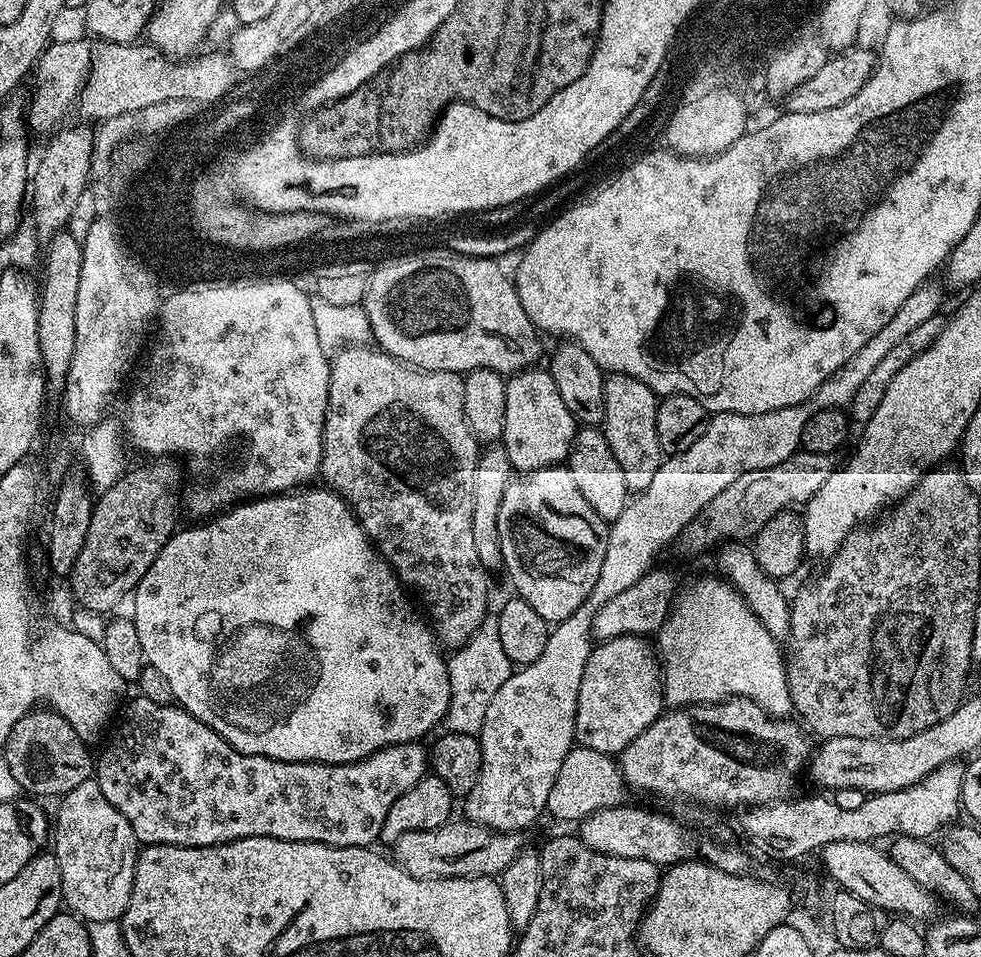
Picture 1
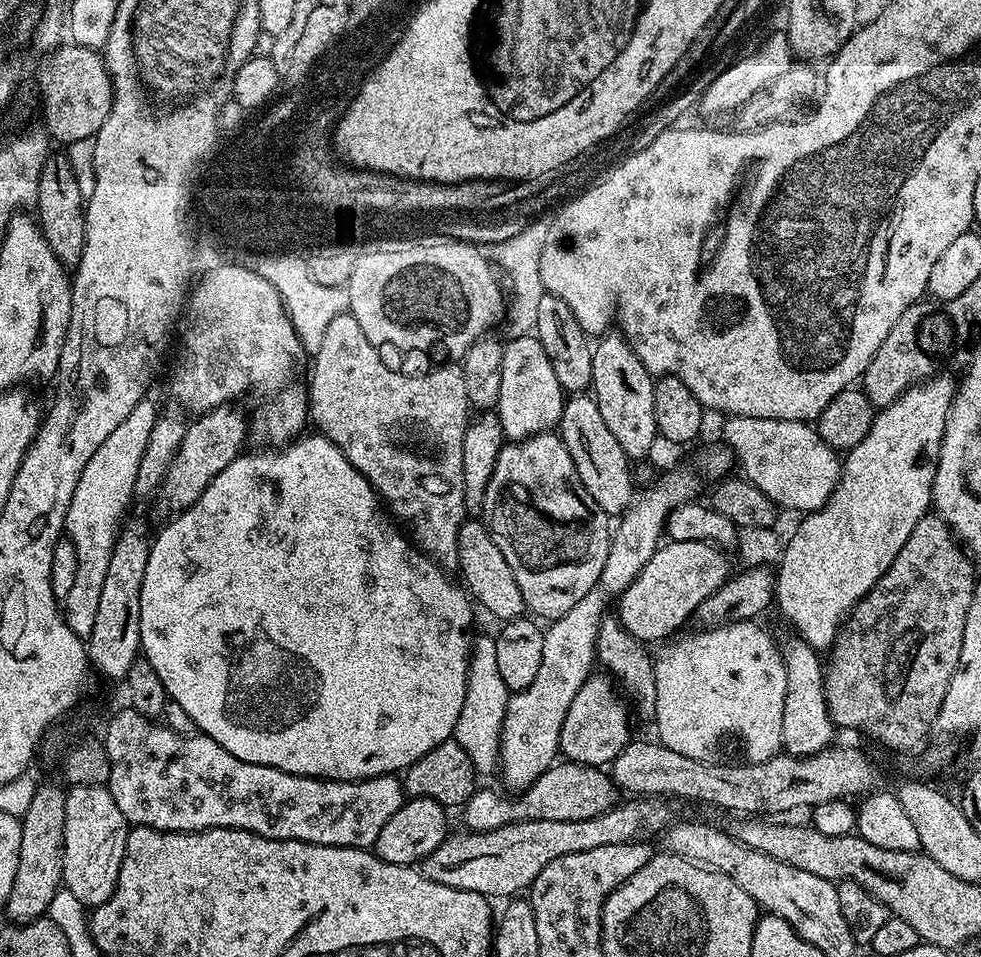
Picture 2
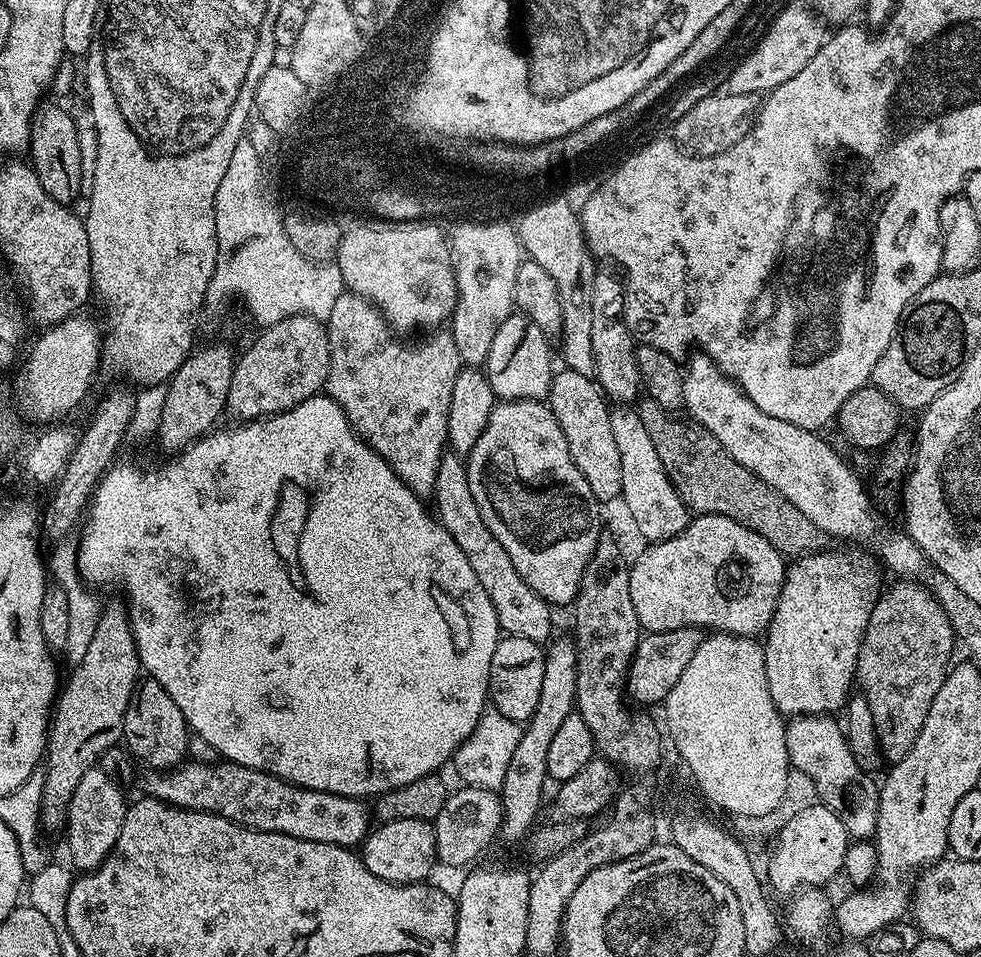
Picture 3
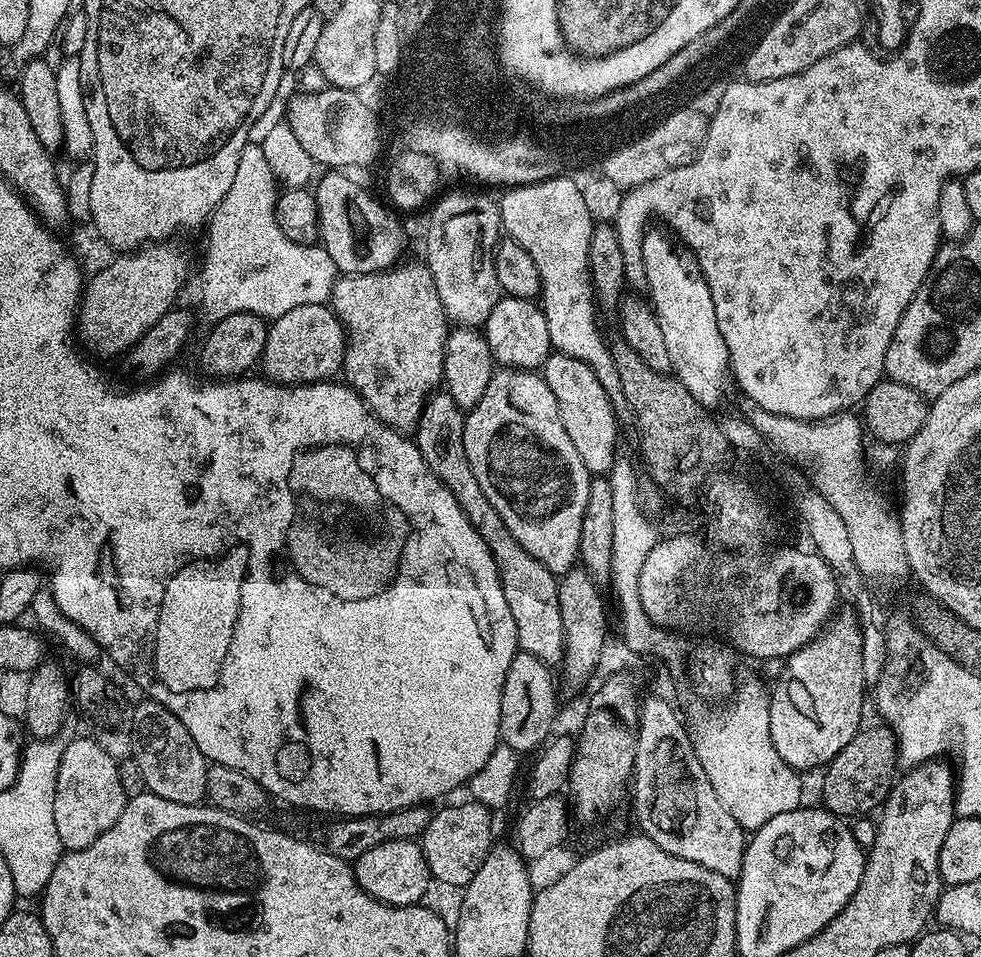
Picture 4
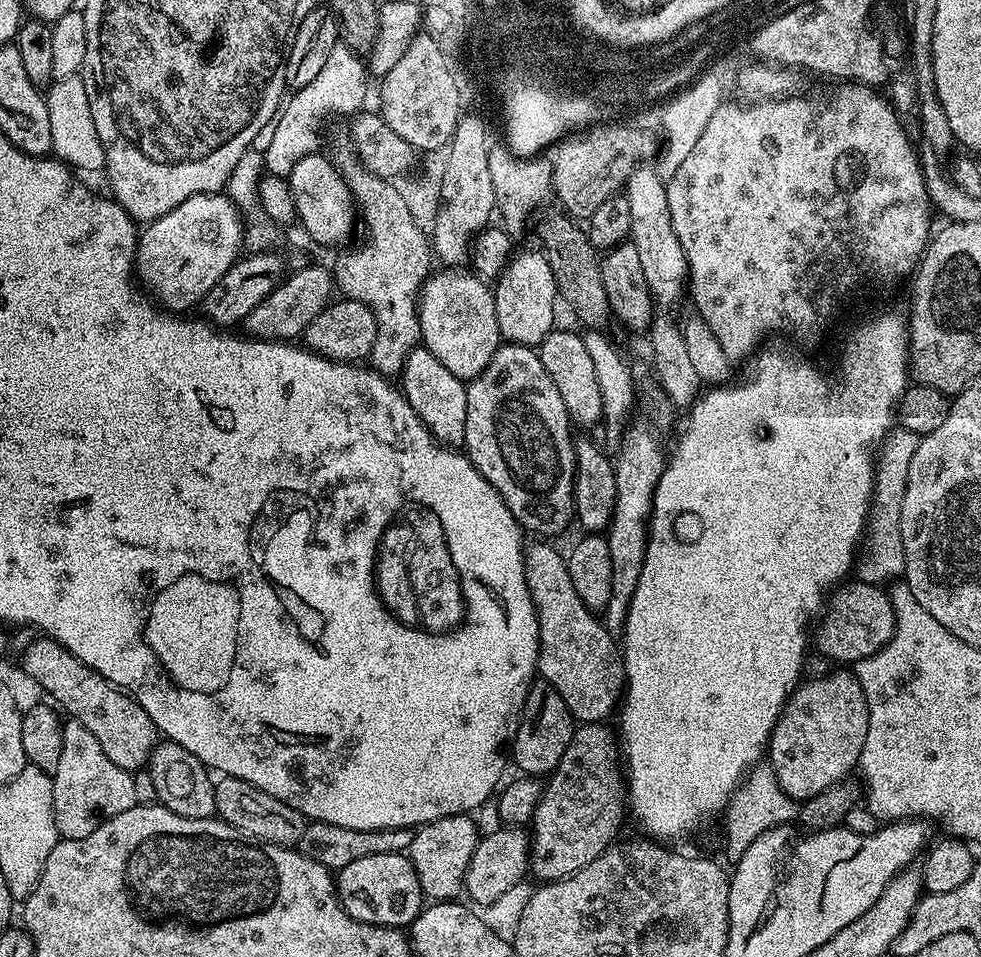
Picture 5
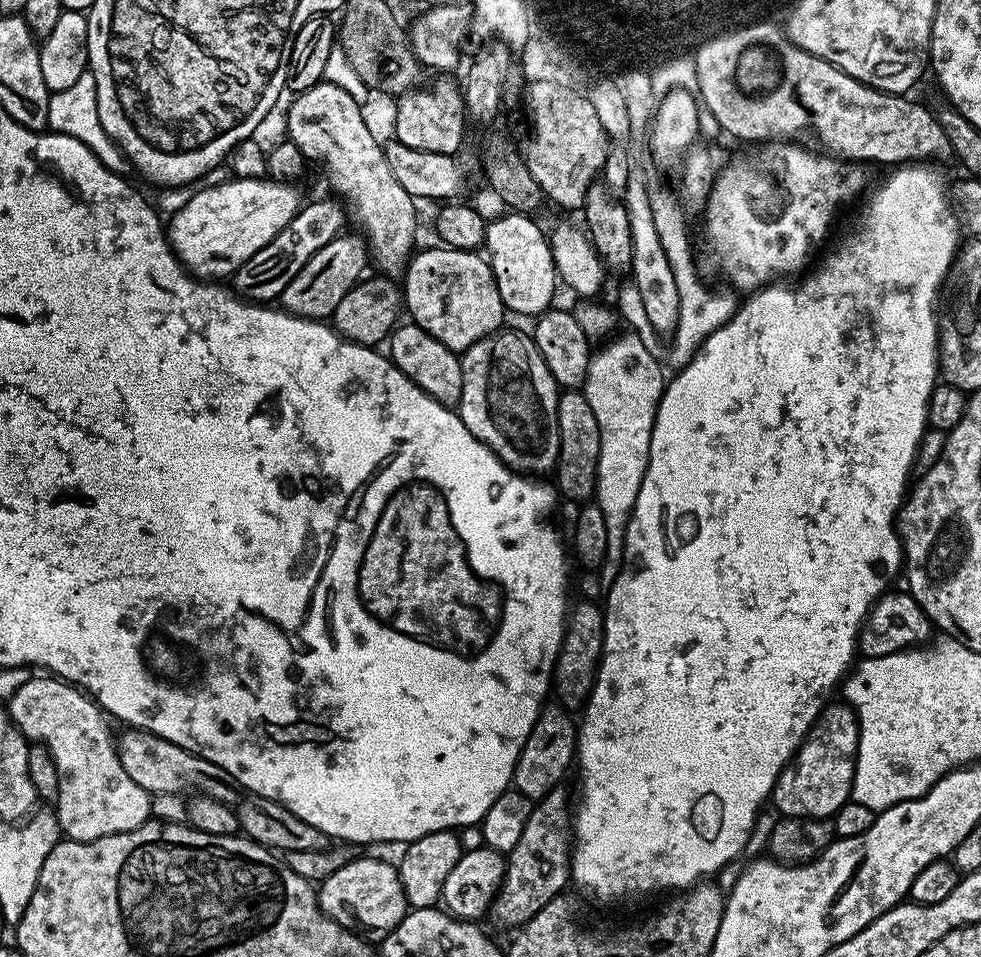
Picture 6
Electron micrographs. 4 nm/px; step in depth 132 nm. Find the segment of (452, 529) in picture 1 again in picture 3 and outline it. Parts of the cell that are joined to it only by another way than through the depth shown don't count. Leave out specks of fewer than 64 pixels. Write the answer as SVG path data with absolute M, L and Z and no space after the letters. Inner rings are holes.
M343 291L334 305L328 320L328 345L330 346L330 370L326 394L346 414L356 429L356 435L367 442L385 462L421 498L428 498L436 491L438 466L446 455L450 398L454 395L454 382L461 370L458 346L454 346L451 331L436 330L421 344L403 344L384 315L366 298Z

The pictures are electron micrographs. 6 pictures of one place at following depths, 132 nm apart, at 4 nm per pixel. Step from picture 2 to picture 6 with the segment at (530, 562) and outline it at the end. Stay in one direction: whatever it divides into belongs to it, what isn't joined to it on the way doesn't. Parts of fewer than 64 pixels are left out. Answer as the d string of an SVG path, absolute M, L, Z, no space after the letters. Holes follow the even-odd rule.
M527 331L492 332L486 338L474 342L460 356L462 366L462 398L458 411L466 430L489 448L517 474L548 474L560 459L560 435L558 434L558 398L560 392L556 379L550 374L536 341Z

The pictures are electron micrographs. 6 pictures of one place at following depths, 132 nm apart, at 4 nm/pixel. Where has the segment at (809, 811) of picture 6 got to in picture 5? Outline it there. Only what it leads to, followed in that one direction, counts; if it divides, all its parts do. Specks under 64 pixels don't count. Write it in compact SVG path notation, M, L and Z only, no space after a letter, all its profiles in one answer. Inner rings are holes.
M836 671L840 672L820 676L817 680L805 679L784 703L784 709L774 726L772 737L768 739L767 763L776 776L780 789L797 802L814 798L830 786L841 783L847 777L844 775L859 765L862 746L866 742L868 729L866 694L851 671Z

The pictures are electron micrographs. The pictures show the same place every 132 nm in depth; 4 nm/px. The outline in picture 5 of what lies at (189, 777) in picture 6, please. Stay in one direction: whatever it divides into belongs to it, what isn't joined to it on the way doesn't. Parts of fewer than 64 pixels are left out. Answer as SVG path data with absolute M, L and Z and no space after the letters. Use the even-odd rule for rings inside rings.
M51 638L39 639L25 650L24 657L20 660L25 674L42 691L53 696L51 699L59 705L65 717L90 730L90 734L98 738L98 746L102 746L106 758L110 758L114 766L130 773L143 769L158 743L156 724L150 714L146 714L140 703L123 688L117 688L106 678L102 678L102 674L90 670L90 666L74 658L74 654L66 650L66 646Z

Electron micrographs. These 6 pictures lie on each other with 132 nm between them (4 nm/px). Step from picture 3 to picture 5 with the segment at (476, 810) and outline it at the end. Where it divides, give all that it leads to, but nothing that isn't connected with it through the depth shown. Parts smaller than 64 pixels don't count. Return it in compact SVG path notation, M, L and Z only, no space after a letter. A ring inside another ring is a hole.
M471 815L443 816L429 824L421 824L412 834L412 841L406 853L411 860L414 870L418 874L418 882L422 886L425 897L432 902L452 902L457 899L456 895L464 892L464 875L470 866L470 858L474 858L474 850L480 841L480 834L476 829Z

